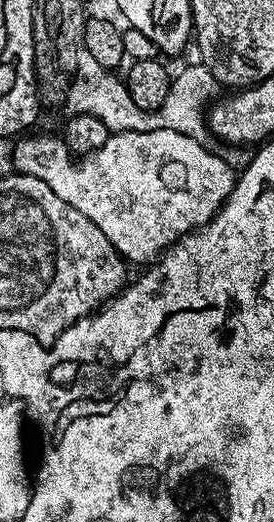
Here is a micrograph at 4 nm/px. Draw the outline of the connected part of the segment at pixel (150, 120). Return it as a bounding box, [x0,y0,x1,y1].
[67,50,221,143]

